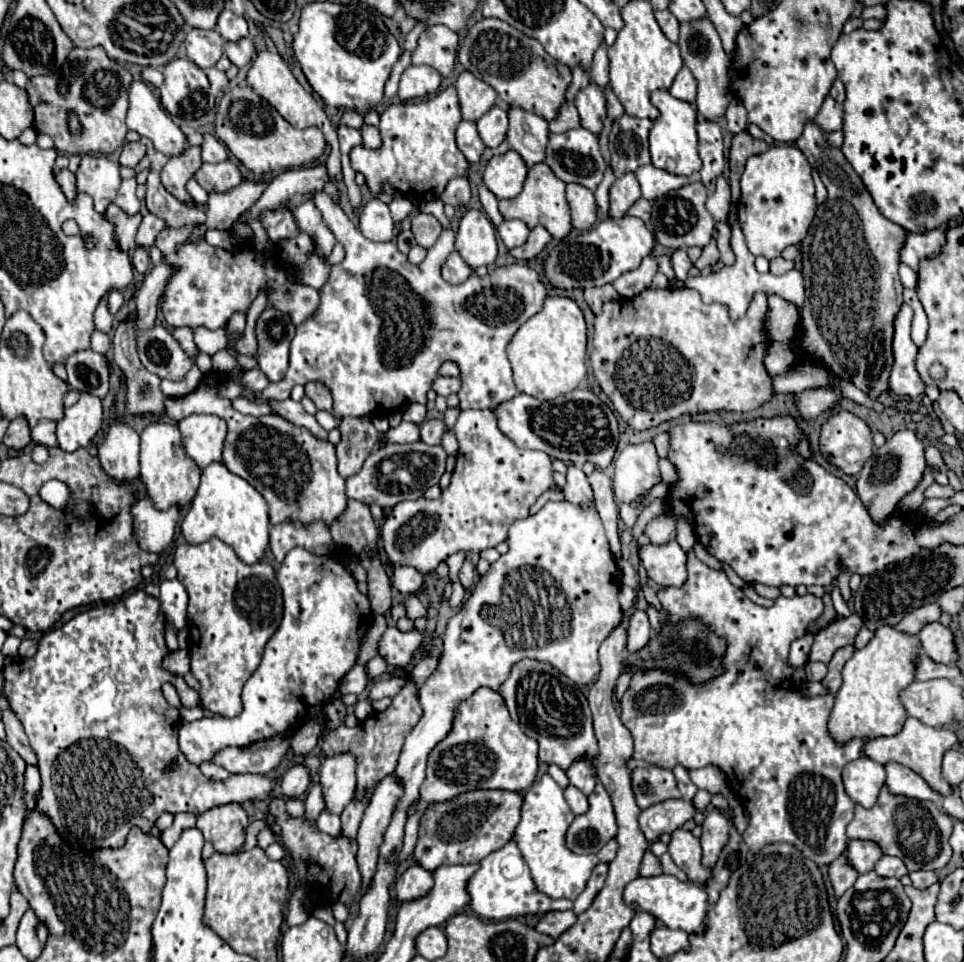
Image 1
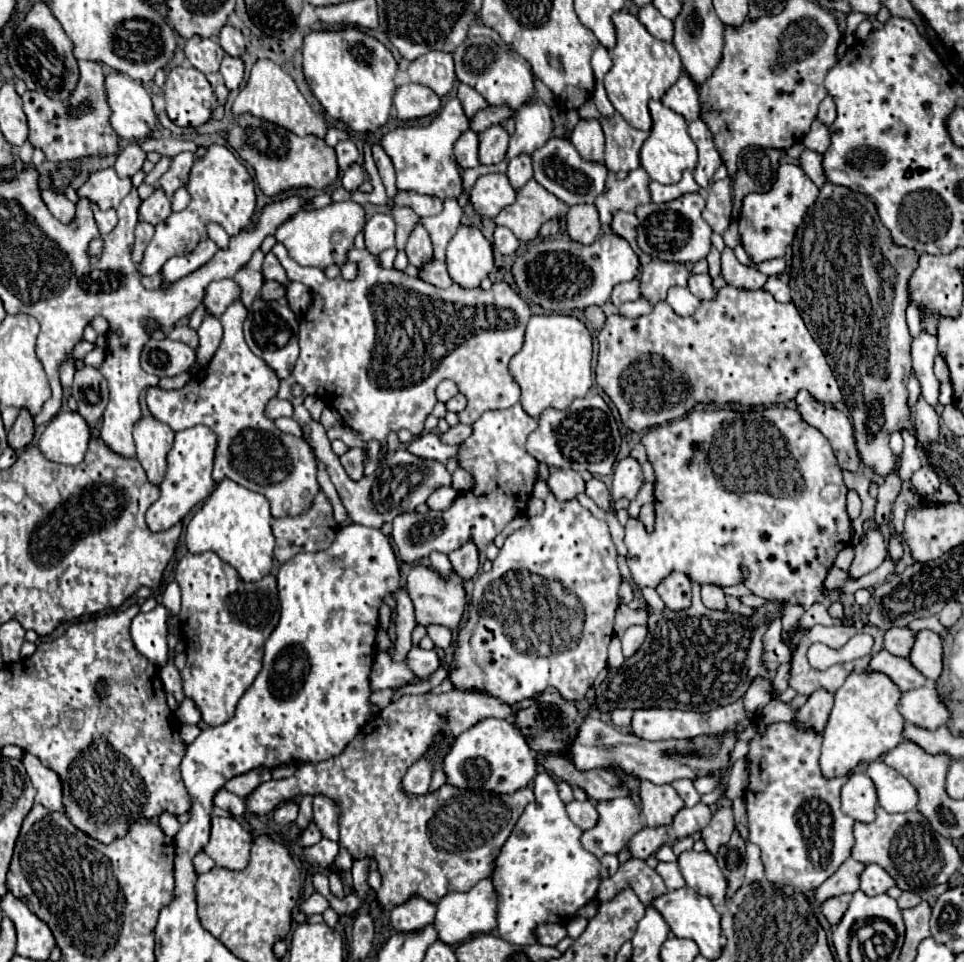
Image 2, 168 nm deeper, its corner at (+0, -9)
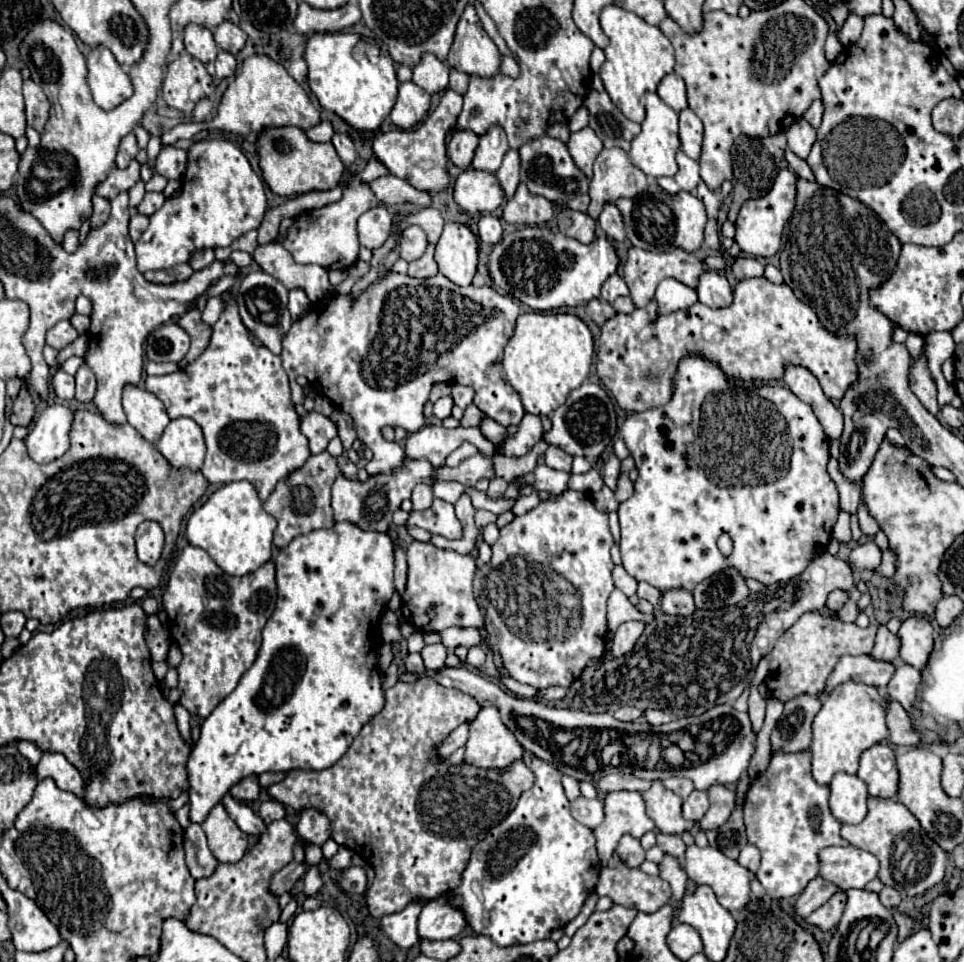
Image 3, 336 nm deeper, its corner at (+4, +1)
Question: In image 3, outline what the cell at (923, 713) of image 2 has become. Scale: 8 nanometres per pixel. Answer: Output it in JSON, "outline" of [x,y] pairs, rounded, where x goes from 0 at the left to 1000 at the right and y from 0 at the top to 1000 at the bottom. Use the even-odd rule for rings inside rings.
{"outline":[[[932,689],[921,710],[921,722],[923,727],[932,729],[940,739],[944,739],[950,727],[952,710],[954,710],[954,698],[940,689]]]}

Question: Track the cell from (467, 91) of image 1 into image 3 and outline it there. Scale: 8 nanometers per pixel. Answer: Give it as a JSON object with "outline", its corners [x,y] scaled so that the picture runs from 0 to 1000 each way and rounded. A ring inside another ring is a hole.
{"outline":[[[467,72],[467,93],[471,93],[473,97],[479,99],[479,95],[483,95],[483,86],[485,86],[485,78],[473,72]]]}

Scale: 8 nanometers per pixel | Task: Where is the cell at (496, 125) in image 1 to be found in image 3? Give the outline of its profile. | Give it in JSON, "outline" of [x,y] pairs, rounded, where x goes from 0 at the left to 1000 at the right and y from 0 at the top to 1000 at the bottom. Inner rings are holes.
{"outline":[[[508,132],[504,140],[498,142],[498,151],[492,159],[490,174],[504,180],[515,180],[521,172],[523,161],[527,159],[527,144],[521,132]]]}

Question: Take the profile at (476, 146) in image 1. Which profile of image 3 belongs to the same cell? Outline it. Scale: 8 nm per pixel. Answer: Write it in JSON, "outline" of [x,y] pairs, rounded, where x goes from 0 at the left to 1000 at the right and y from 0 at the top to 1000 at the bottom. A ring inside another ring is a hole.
{"outline":[[[473,136],[473,138],[469,138],[469,144],[465,149],[465,163],[479,178],[490,174],[490,163],[492,163],[492,157],[496,153],[496,144],[498,142],[492,140],[490,136]]]}

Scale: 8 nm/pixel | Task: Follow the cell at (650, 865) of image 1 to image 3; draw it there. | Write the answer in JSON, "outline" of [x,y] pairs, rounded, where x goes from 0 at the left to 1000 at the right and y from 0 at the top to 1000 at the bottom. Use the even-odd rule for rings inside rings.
{"outline":[[[643,897],[639,903],[624,901],[618,928],[633,932],[645,943],[666,949],[683,947],[697,932],[697,924],[689,914],[670,910],[664,903],[654,903],[647,897]]]}

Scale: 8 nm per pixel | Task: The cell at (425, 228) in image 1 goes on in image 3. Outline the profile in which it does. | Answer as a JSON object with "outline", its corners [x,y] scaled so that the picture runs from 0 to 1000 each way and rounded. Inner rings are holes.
{"outline":[[[425,234],[425,236],[419,238],[417,248],[415,248],[415,259],[417,259],[415,267],[425,273],[425,271],[429,271],[429,269],[440,265],[442,255],[444,255],[442,242],[434,234]]]}

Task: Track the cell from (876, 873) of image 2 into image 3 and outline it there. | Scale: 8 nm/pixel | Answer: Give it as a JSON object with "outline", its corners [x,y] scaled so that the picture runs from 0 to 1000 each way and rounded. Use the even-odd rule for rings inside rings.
{"outline":[[[886,878],[857,880],[849,887],[851,905],[849,910],[867,920],[871,926],[894,924],[900,916],[911,910],[911,893],[896,883]]]}

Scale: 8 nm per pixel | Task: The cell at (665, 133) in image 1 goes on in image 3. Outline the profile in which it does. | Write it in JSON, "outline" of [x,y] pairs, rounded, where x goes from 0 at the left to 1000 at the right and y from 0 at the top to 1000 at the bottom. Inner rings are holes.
{"outline":[[[670,97],[670,124],[666,128],[666,136],[656,147],[654,155],[654,167],[658,174],[668,178],[672,184],[697,184],[703,178],[701,172],[701,157],[705,155],[703,144],[703,117],[695,113],[680,97]]]}

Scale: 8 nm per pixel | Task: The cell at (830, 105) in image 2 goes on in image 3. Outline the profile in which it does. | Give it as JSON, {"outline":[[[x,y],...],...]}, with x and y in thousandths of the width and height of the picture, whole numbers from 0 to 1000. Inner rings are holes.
{"outline":[[[844,105],[840,111],[838,111],[838,115],[832,120],[832,124],[836,124],[844,134],[846,132],[851,132],[851,126],[853,126],[853,115],[855,115],[855,111],[853,111],[853,105]]]}

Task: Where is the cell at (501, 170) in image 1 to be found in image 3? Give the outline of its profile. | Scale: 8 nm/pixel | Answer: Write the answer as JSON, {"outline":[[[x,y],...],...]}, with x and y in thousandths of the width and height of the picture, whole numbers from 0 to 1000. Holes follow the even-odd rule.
{"outline":[[[485,176],[479,178],[471,190],[471,209],[483,221],[510,221],[523,207],[515,182]]]}

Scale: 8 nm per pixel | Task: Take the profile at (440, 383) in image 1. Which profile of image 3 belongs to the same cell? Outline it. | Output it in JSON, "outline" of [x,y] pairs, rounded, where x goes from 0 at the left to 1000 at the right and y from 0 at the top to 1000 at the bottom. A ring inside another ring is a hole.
{"outline":[[[469,400],[469,415],[475,423],[483,425],[490,415],[492,415],[492,404],[490,402],[481,402],[481,400]]]}

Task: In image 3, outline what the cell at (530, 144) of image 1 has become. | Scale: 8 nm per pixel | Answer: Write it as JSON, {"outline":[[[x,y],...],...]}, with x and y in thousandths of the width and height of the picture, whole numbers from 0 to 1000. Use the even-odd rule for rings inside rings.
{"outline":[[[527,157],[525,159],[525,165],[521,167],[521,174],[517,178],[517,188],[519,188],[519,194],[523,199],[523,205],[529,207],[539,190],[539,169],[537,169],[537,157]]]}

